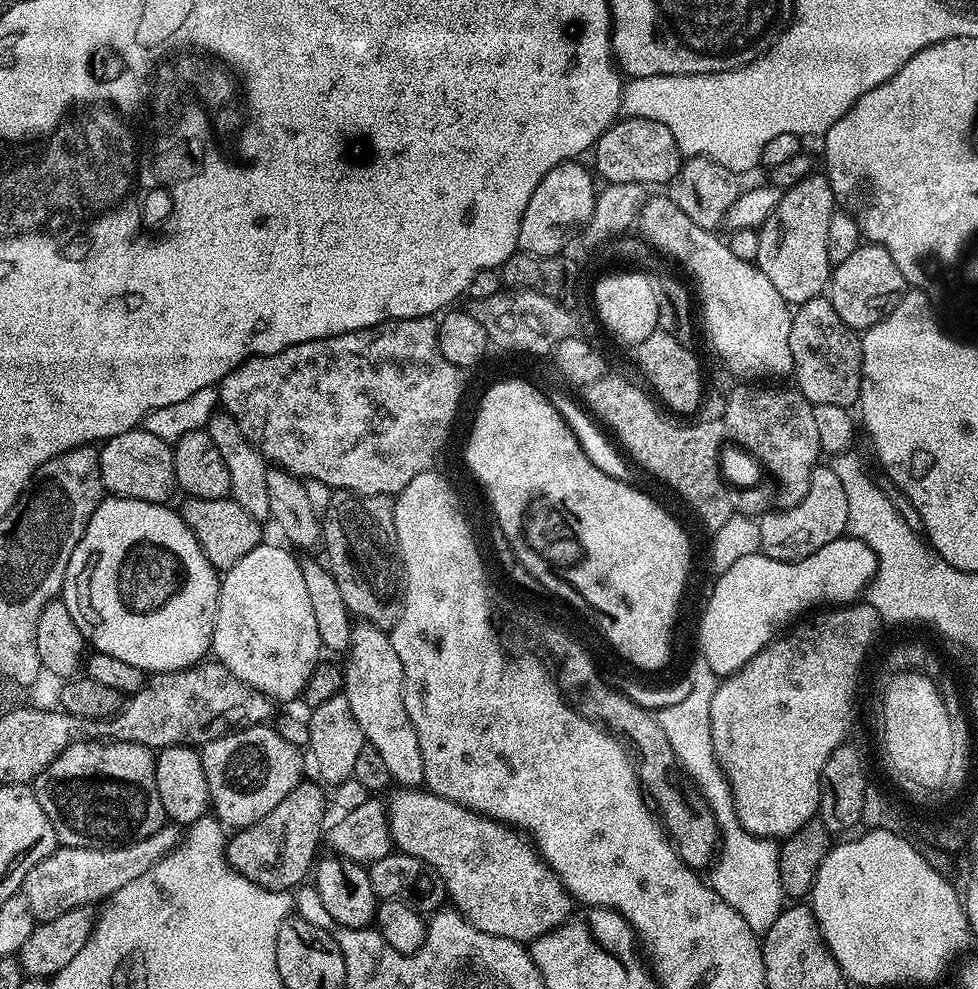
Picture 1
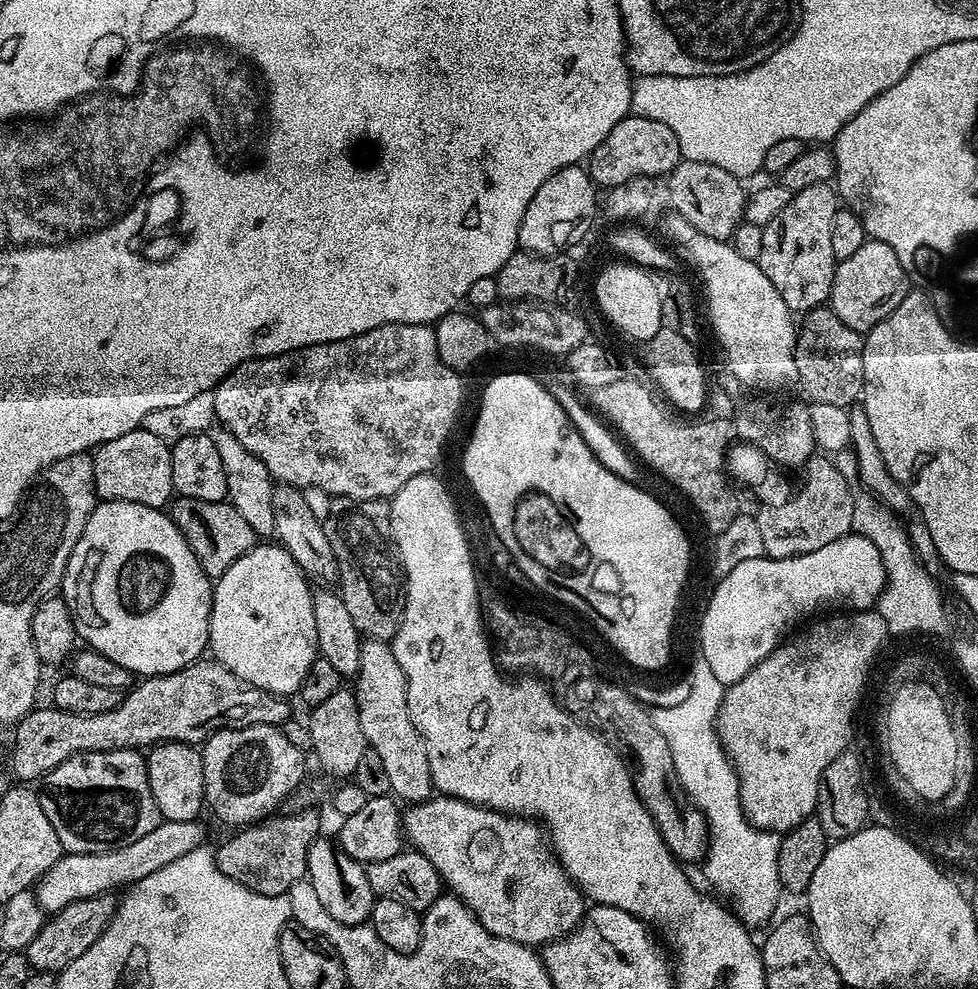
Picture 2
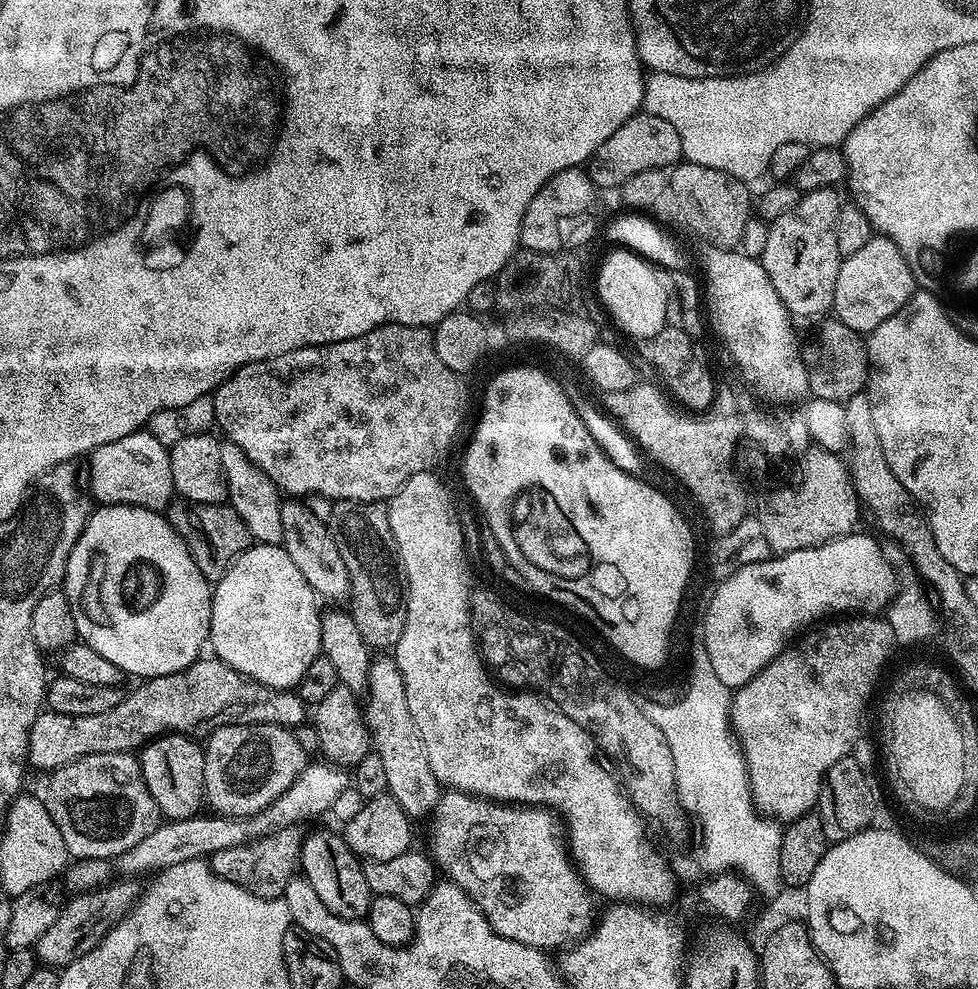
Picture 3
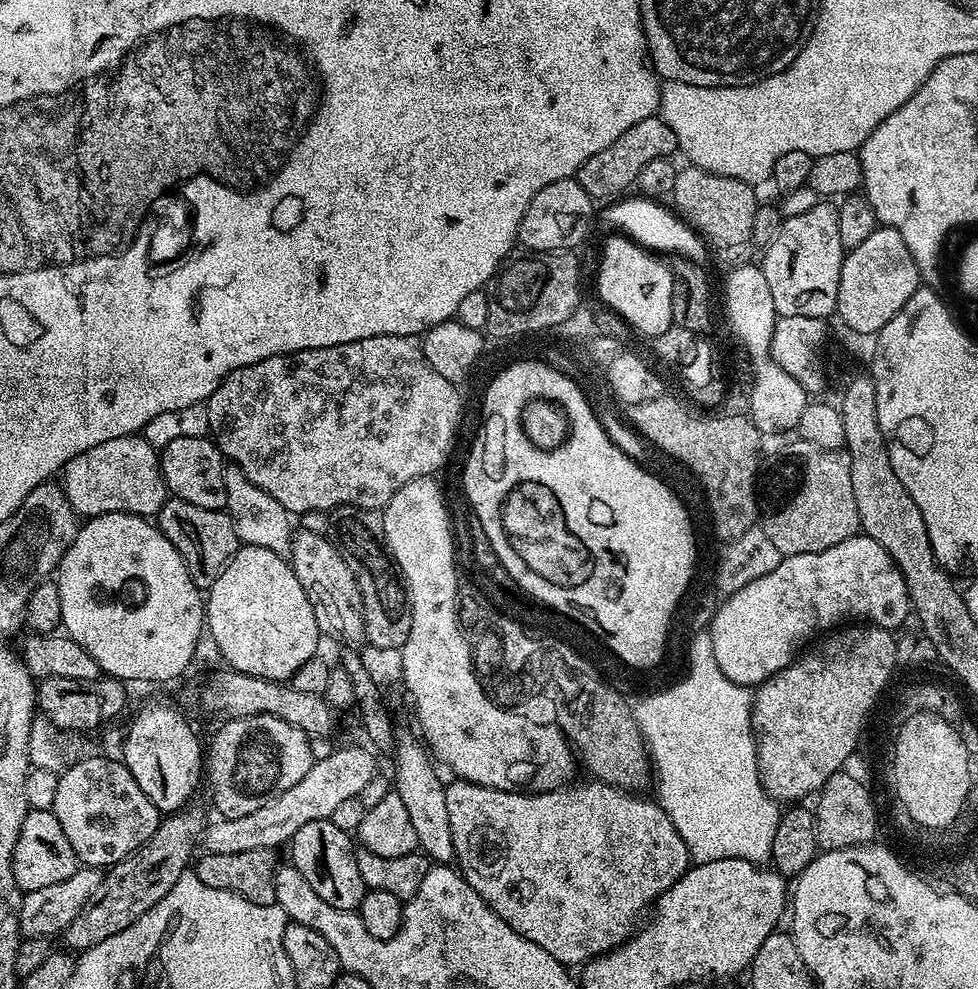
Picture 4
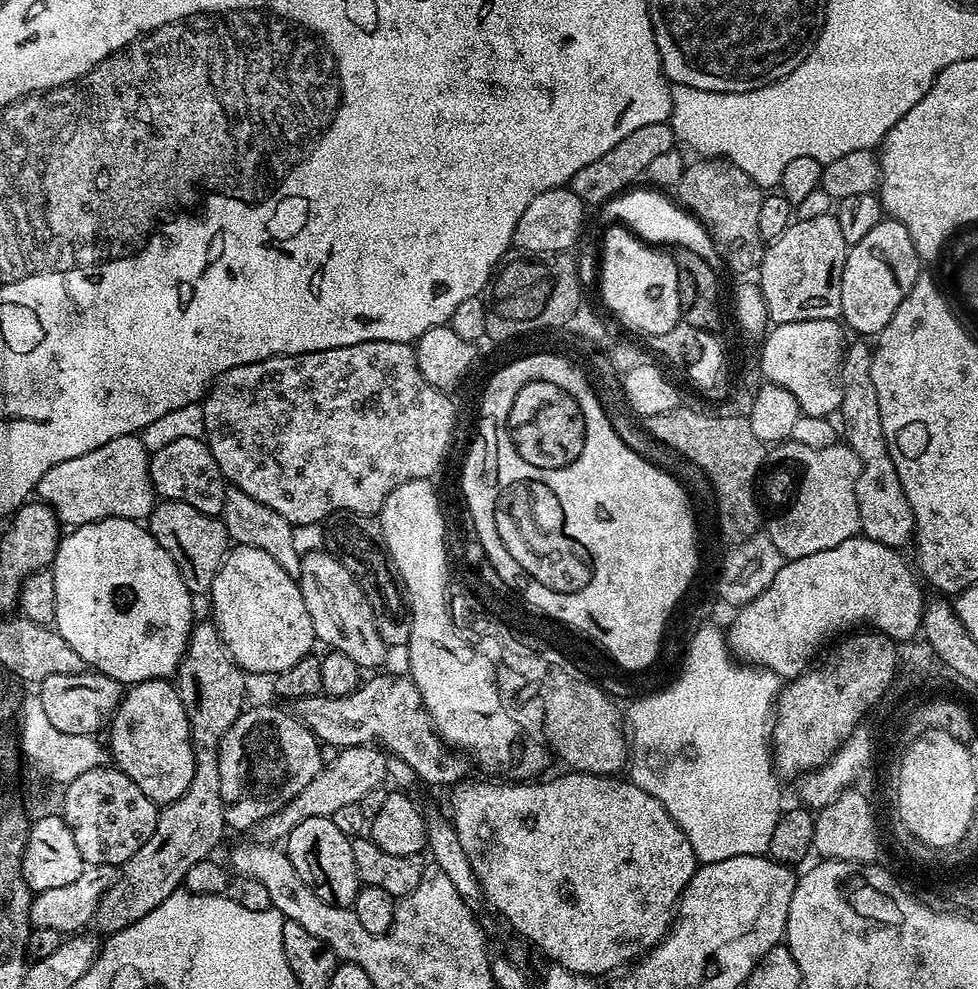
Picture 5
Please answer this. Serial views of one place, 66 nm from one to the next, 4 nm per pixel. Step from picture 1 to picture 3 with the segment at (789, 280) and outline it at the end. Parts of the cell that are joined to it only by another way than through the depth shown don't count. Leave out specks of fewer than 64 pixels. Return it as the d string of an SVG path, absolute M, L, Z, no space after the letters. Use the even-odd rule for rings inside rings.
M836 188L805 192L801 195L795 212L782 214L768 225L769 238L762 263L778 297L793 317L823 317L832 312L834 282L838 282L842 259L836 233L842 203L842 197L838 193Z

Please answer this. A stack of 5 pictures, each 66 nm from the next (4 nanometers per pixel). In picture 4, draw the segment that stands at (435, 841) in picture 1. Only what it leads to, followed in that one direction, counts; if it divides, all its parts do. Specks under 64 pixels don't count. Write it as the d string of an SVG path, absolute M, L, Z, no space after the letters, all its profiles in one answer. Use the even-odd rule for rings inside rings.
M456 778L451 781L453 784L449 783L444 790L446 814L450 814L450 834L454 836L455 863L458 865L460 875L487 902L490 910L494 910L494 914L498 914L498 918L506 922L506 926L513 928L522 938L534 942L534 946L542 946L546 954L554 954L554 958L558 958L558 962L565 966L573 966L572 964L583 966L595 956L602 956L624 943L637 931L641 923L640 915L647 908L649 911L665 890L674 886L674 882L682 878L682 874L690 867L688 847L686 842L682 842L682 834L674 830L674 822L670 822L670 818L655 799L643 800L643 795L633 794L623 788L615 788L612 784L606 784L595 778L589 781L589 784L576 782L571 786L555 788L553 792L523 790L507 792Z

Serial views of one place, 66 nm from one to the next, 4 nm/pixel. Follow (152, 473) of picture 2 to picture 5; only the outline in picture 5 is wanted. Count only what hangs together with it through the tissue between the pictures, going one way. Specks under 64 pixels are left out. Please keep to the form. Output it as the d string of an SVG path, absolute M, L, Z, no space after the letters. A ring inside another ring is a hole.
M139 435L114 438L114 442L98 446L98 450L50 466L38 482L35 495L56 511L56 517L64 526L89 524L111 516L144 522L158 503L150 478L149 459L150 453Z

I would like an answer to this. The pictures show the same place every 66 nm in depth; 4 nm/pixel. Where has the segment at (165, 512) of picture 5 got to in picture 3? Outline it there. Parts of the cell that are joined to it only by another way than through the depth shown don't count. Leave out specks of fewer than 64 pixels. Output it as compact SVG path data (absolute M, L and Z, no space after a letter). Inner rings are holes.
M183 498L173 499L166 509L168 520L174 530L186 542L198 570L209 580L215 582L223 578L226 570L253 543L251 534L246 530L246 522L238 518L231 504L195 504Z

